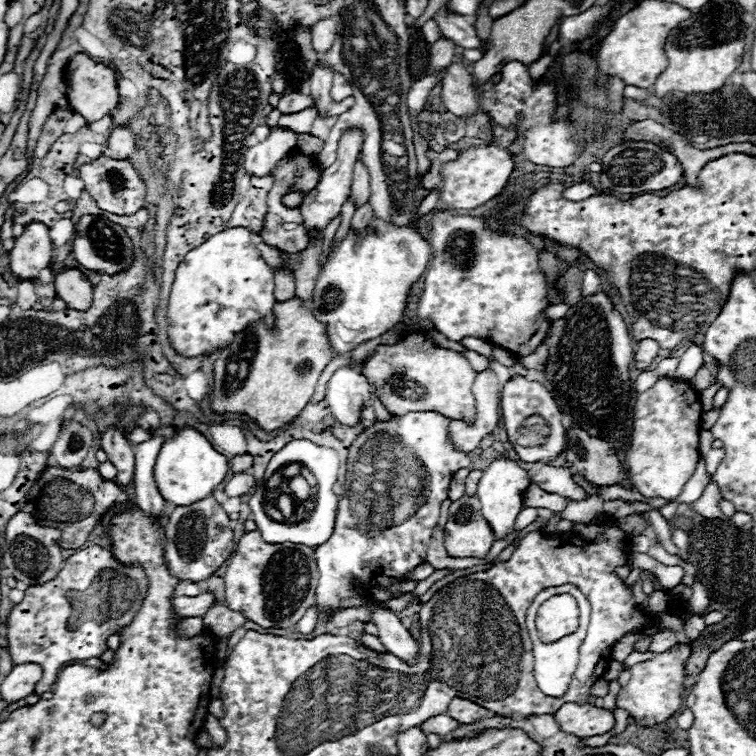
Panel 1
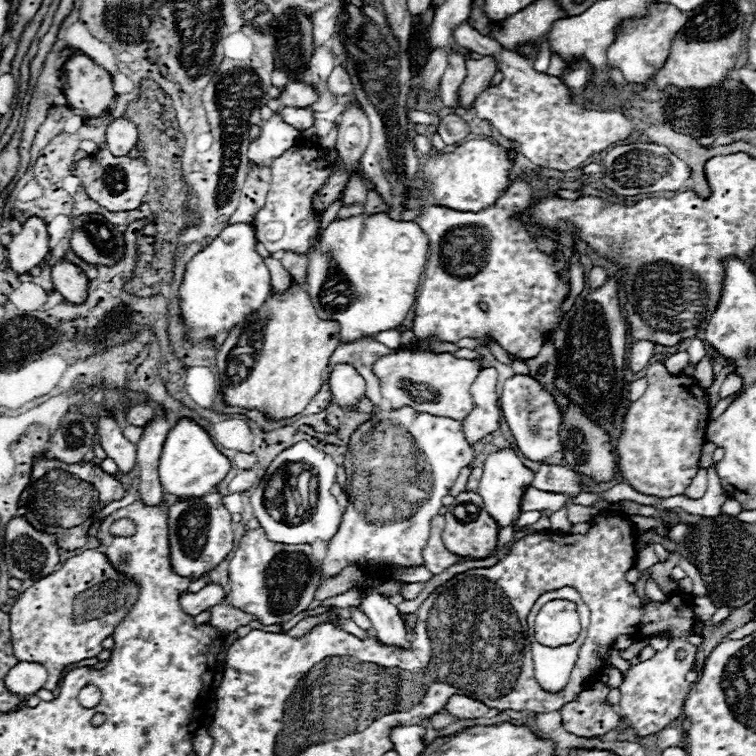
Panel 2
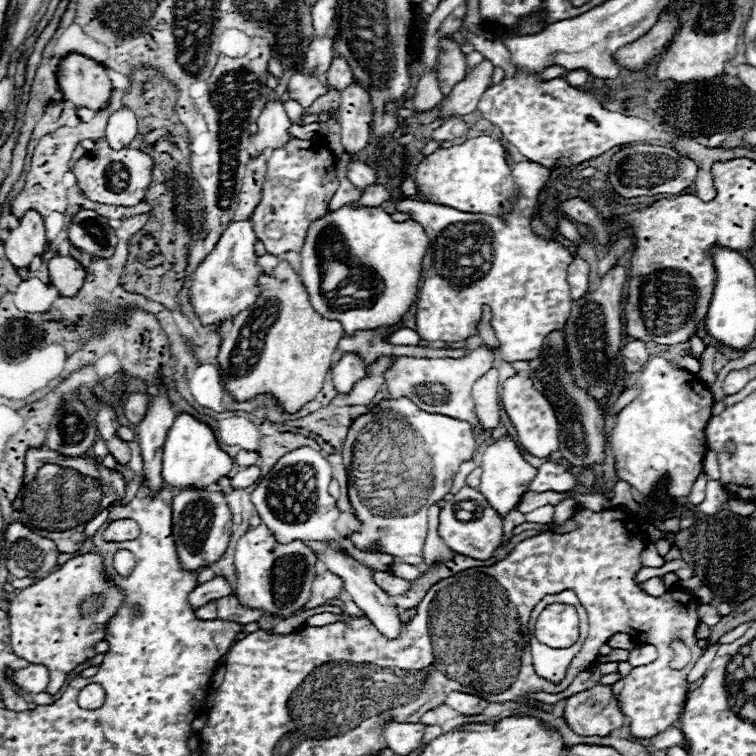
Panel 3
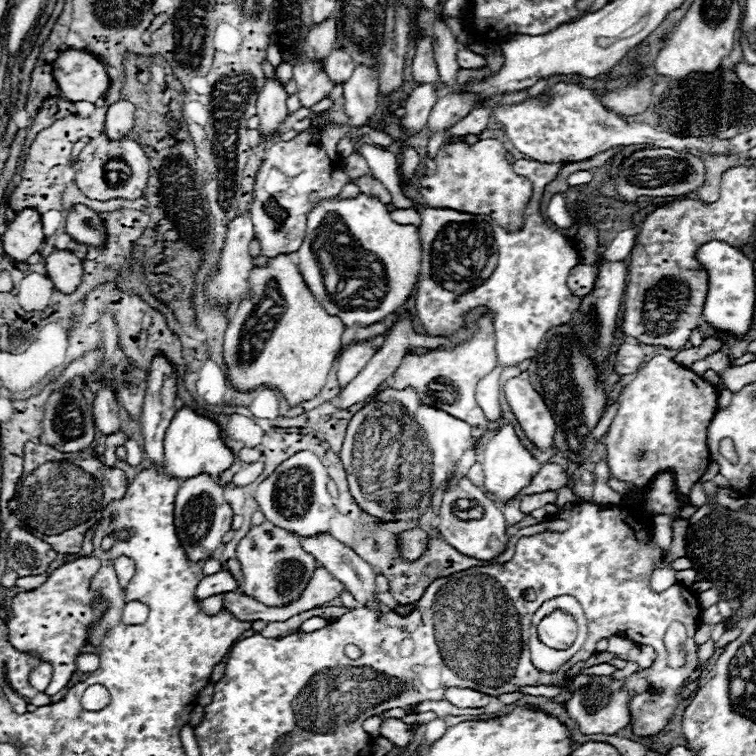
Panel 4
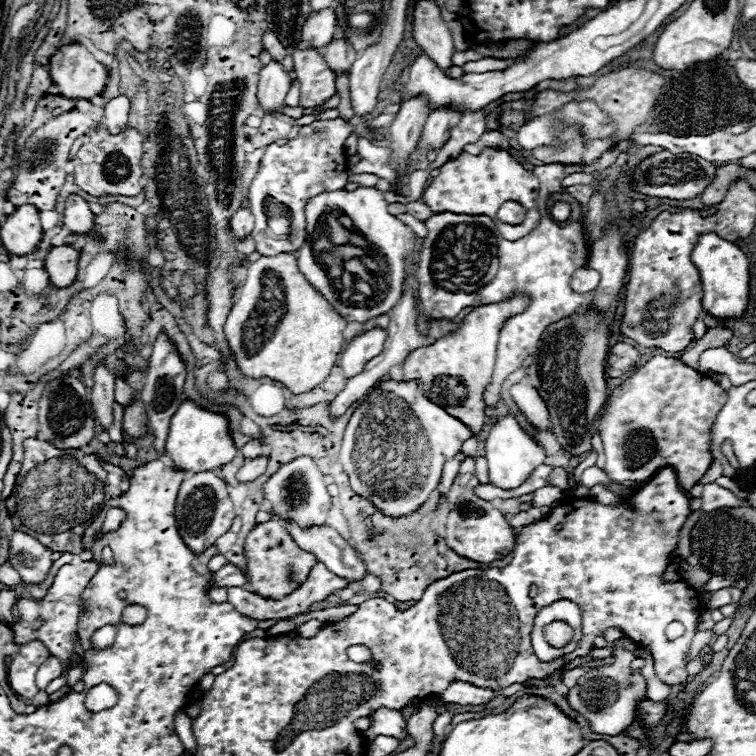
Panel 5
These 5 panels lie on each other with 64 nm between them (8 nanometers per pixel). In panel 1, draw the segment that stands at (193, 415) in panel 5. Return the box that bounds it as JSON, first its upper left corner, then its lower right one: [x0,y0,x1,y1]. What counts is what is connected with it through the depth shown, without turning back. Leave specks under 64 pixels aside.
[154,426,228,506]

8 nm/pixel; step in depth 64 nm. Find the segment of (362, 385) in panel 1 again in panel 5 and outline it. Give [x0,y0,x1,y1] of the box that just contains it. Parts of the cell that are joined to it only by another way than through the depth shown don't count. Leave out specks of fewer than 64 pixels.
[340,328,388,378]

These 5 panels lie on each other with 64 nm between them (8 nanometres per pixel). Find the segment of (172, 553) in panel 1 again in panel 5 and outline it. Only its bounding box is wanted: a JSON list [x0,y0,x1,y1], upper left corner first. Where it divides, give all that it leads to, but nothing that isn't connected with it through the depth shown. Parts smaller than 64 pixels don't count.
[176,470,236,554]

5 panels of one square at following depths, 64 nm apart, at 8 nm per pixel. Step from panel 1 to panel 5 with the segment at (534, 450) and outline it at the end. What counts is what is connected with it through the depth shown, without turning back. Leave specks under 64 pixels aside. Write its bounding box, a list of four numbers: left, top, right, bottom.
[510,384,550,430]

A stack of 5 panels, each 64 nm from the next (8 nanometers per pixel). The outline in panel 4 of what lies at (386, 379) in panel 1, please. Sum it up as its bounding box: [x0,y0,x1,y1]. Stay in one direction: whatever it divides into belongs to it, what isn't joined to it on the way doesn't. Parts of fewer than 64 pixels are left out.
[392,312,496,438]

